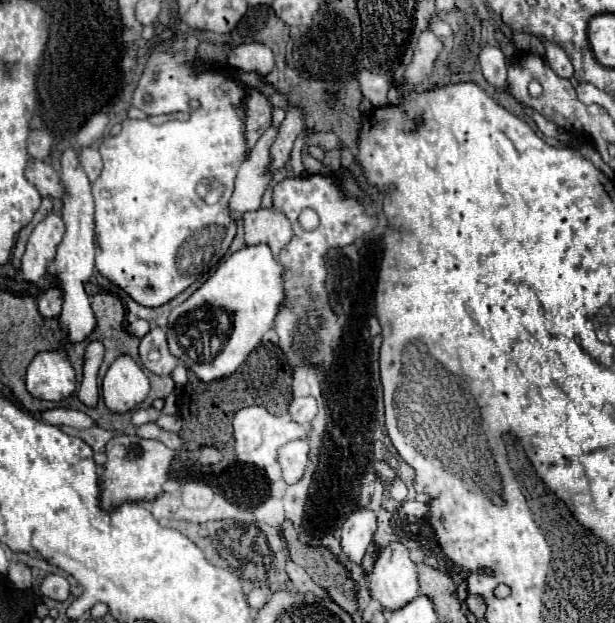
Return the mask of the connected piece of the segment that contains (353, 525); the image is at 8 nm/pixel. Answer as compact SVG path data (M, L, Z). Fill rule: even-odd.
M359 508L355 510L345 522L343 522L343 530L341 530L341 548L345 552L345 556L359 564L365 556L365 550L369 546L369 542L373 540L377 528L377 518L375 512L367 510L367 508Z

